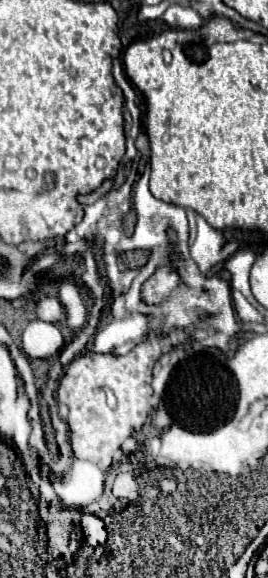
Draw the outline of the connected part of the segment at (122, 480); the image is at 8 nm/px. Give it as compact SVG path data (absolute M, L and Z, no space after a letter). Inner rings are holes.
M123 472L113 480L113 494L117 498L125 498L125 500L135 500L137 494L137 482L133 478L133 474Z

